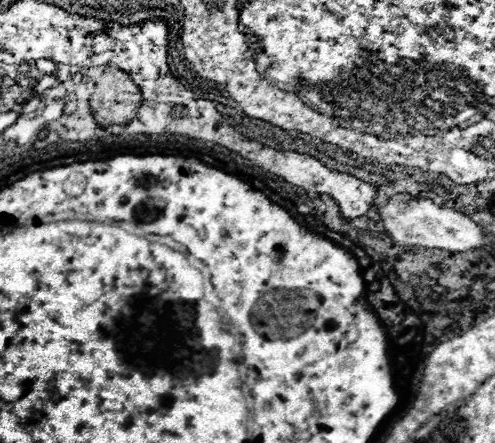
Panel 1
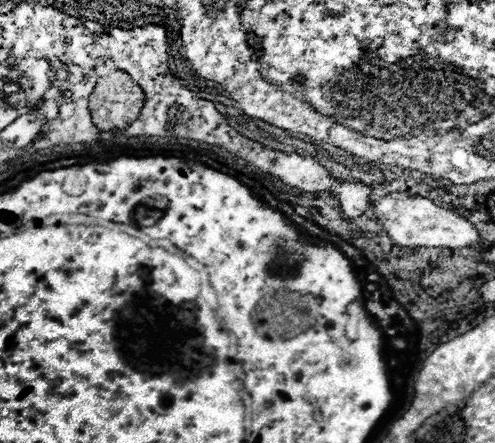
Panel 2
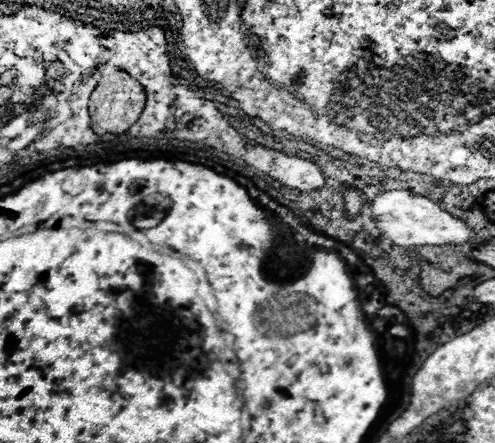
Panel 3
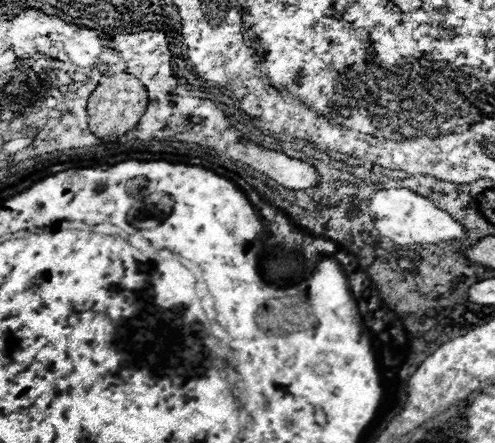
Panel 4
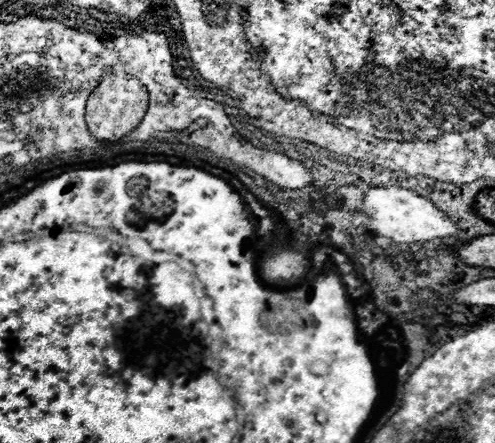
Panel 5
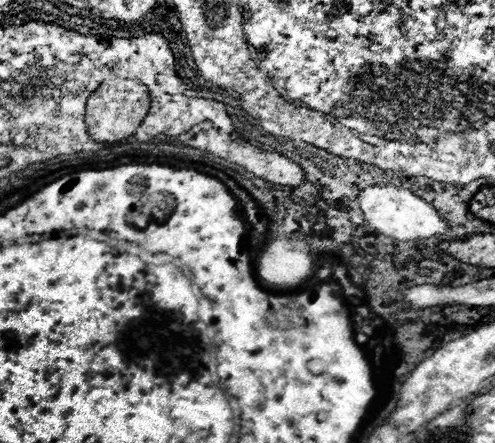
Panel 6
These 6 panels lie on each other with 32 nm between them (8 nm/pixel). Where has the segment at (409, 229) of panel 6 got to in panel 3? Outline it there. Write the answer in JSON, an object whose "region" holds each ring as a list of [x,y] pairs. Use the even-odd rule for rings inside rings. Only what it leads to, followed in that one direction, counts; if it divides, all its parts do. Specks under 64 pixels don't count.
{"region":[[[388,190],[370,202],[370,212],[376,228],[398,246],[440,246],[462,244],[472,238],[472,230],[450,212],[436,206],[432,200],[412,194],[410,190]]]}

